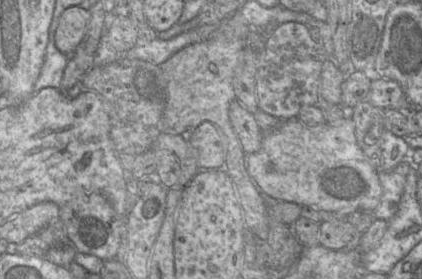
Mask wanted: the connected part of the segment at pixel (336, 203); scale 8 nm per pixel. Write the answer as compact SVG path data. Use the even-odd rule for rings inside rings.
M351 116L316 128L306 127L299 119L282 120L281 124L270 132L264 132L261 148L248 154L247 168L252 181L269 196L300 206L314 206L320 211L335 213L340 210L367 210L374 212L378 207L382 186L379 172L374 169L358 145L355 123Z

